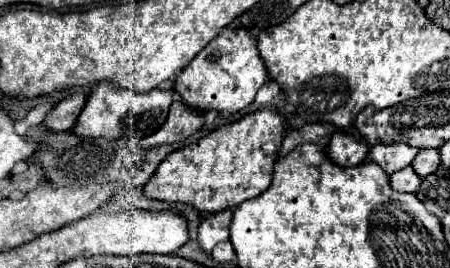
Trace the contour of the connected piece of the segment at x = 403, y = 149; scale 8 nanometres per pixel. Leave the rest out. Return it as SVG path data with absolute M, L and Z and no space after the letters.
M375 144L369 152L369 158L377 162L387 174L393 174L405 166L409 166L419 148L413 148L411 144Z

